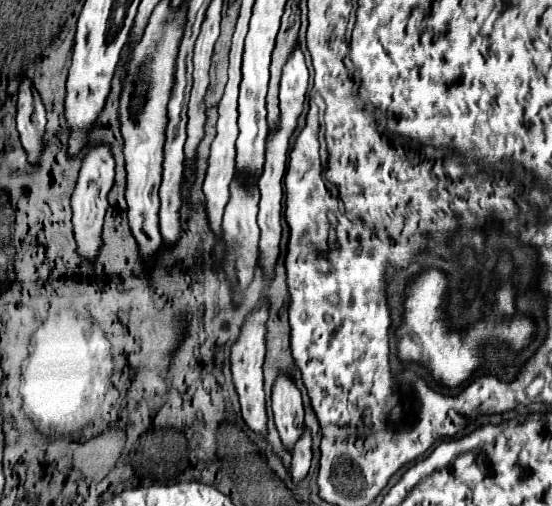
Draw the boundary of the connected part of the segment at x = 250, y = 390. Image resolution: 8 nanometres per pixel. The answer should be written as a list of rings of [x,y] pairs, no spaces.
[[[269,303],[261,305],[259,309],[255,309],[247,321],[245,327],[241,329],[241,337],[237,339],[237,343],[231,349],[231,371],[233,371],[233,383],[239,395],[239,403],[241,403],[241,413],[245,419],[245,425],[265,437],[267,435],[267,413],[265,413],[265,393],[263,393],[263,357],[265,357],[265,321],[267,321],[267,311],[269,311]]]

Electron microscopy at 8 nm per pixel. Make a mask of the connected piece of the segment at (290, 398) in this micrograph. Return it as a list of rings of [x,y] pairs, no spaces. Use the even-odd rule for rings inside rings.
[[[279,377],[273,387],[273,415],[281,443],[291,449],[303,435],[301,393],[289,377]]]

